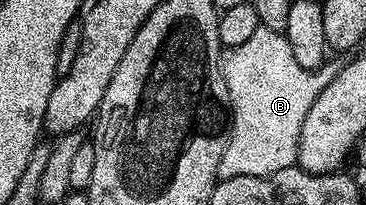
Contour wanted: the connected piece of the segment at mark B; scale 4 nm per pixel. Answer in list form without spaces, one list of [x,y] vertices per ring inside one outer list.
[[[261,25],[244,45],[225,52],[222,76],[230,94],[230,140],[220,161],[219,179],[264,177],[295,166],[304,117],[324,85],[336,77],[339,64],[327,61],[315,71],[304,69],[292,54],[285,34]]]

